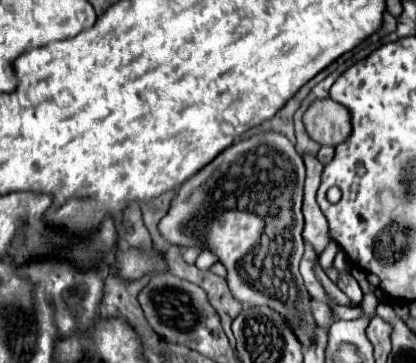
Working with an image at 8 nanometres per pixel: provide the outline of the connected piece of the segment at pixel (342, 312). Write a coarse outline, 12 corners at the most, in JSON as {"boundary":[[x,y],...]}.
{"boundary":[[336,307],[336,319],[364,317],[362,307]]}

